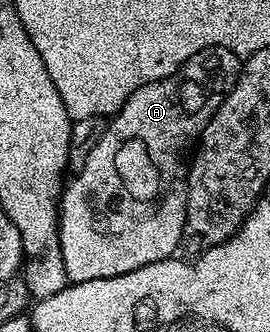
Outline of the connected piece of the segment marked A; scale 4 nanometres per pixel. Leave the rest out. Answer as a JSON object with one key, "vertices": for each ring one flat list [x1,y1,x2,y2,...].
{"vertices":[[203,48,170,78,134,90,115,116,107,121,98,146,94,146,86,158,84,169,71,177,60,198,62,262,66,262,66,274,71,283,130,274,142,266,177,255,184,239,190,153,206,122,210,122,218,106,222,106,230,90,234,90,241,67,241,57,230,50]]}

